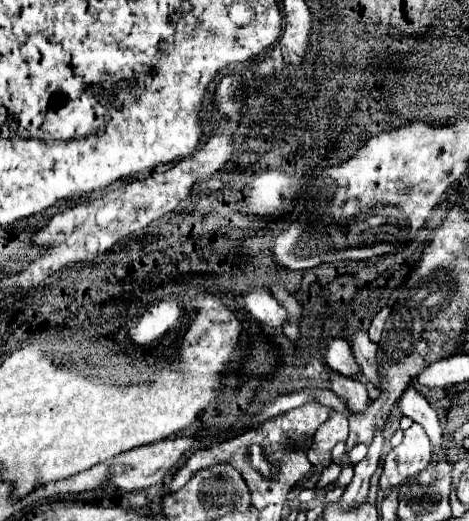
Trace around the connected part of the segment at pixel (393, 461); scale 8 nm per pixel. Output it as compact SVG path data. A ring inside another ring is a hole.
M412 423L410 429L404 431L404 441L396 449L392 449L386 457L380 485L384 489L392 489L416 473L424 471L432 457L432 445L422 425Z

